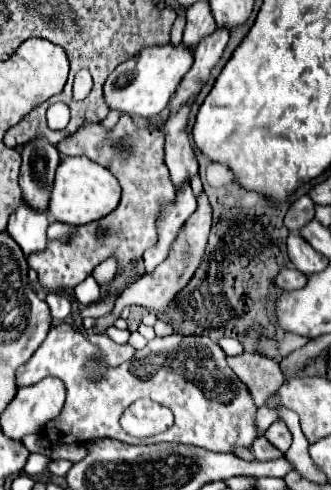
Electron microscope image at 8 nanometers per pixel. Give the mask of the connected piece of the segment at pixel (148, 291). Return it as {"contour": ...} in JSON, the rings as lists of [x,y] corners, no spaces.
{"contour":[[[201,193],[197,197],[197,209],[195,213],[189,217],[187,225],[183,225],[183,229],[179,229],[179,237],[175,239],[175,245],[171,245],[171,253],[167,255],[167,261],[163,261],[163,265],[155,267],[155,273],[143,275],[141,279],[137,279],[133,285],[129,285],[121,294],[113,308],[113,314],[120,316],[122,310],[126,306],[143,305],[151,311],[155,311],[157,315],[165,313],[169,301],[189,283],[189,279],[193,277],[195,269],[201,263],[201,257],[205,253],[207,247],[207,237],[209,237],[209,229],[211,229],[211,205],[207,201],[207,195]]]}

